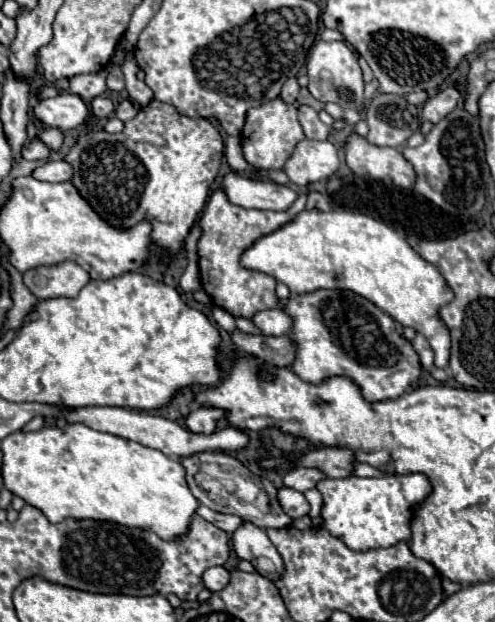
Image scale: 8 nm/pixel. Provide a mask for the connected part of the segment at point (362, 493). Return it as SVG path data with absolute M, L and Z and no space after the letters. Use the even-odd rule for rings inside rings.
M385 475L385 477L345 477L323 479L317 489L323 495L323 525L333 537L339 537L353 551L369 551L377 547L391 547L399 541L411 539L413 507L431 493L431 483L425 475ZM401 479L407 479L401 483Z

